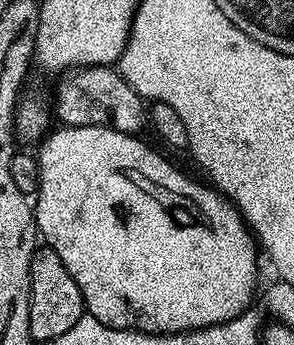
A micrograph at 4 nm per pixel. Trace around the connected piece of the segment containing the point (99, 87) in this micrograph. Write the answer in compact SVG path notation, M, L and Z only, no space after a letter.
M94 64L87 68L75 68L66 71L58 80L61 81L57 84L51 108L62 125L70 128L103 126L128 136L144 133L144 128L147 128L146 101L121 77L116 67Z

